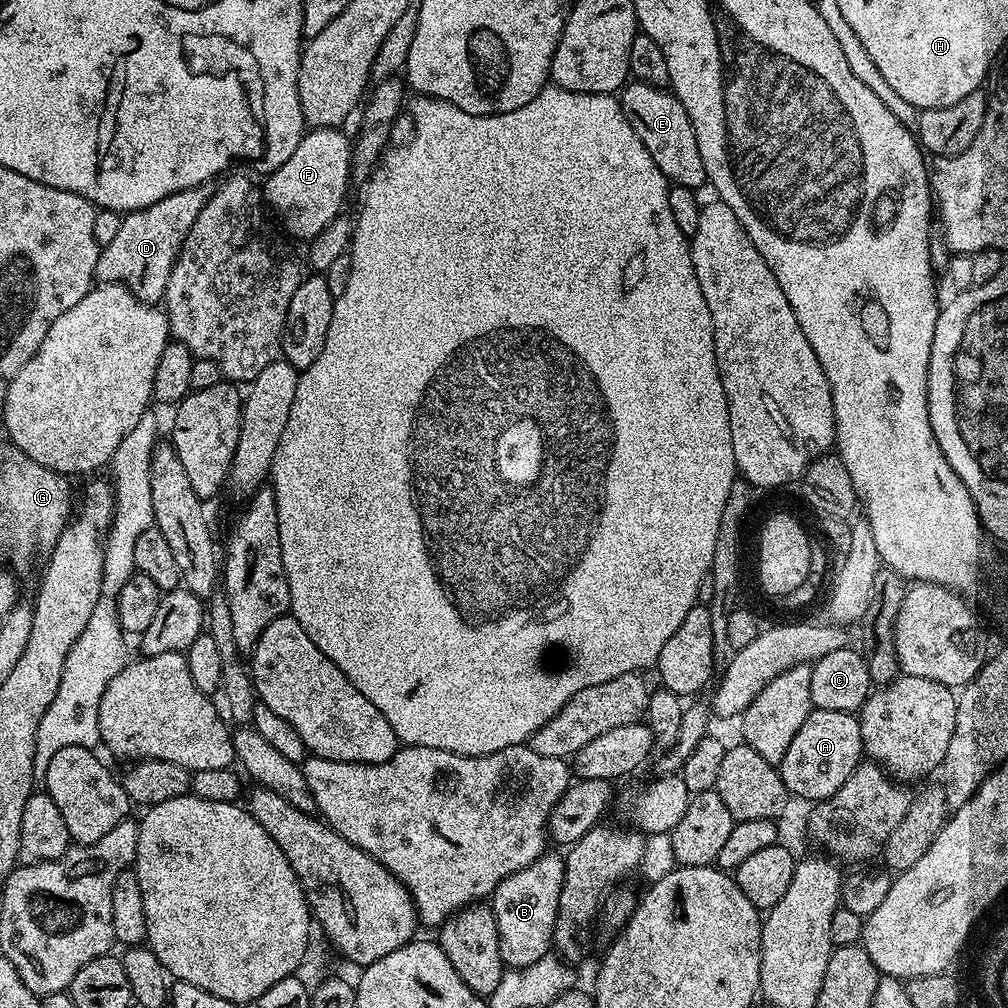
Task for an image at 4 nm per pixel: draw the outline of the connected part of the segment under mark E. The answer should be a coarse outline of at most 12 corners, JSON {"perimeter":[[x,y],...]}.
{"perimeter":[[625,83],[626,122],[672,184],[708,184],[686,106]]}

